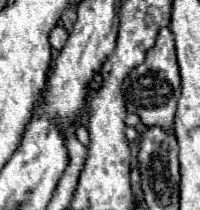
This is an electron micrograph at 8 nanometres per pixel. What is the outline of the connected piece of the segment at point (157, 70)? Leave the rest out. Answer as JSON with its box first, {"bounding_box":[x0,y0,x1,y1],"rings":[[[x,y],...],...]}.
{"bounding_box":[129,28,181,132],"rings":[[[161,28],[155,46],[147,50],[145,62],[129,72],[129,112],[137,114],[145,126],[161,126],[165,132],[171,132],[179,94],[181,94],[181,80],[175,58],[173,34],[169,28]]]}

